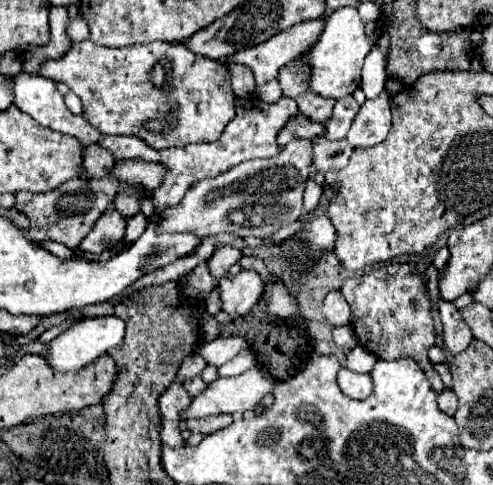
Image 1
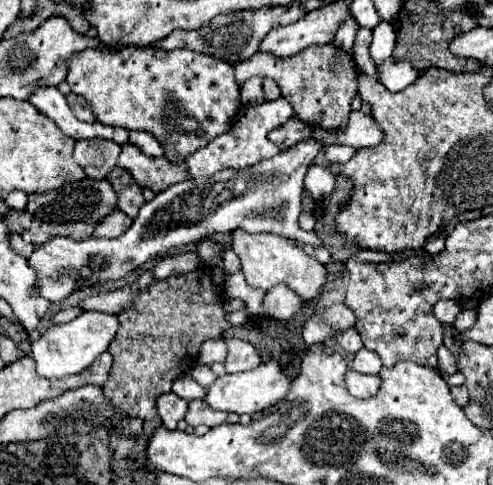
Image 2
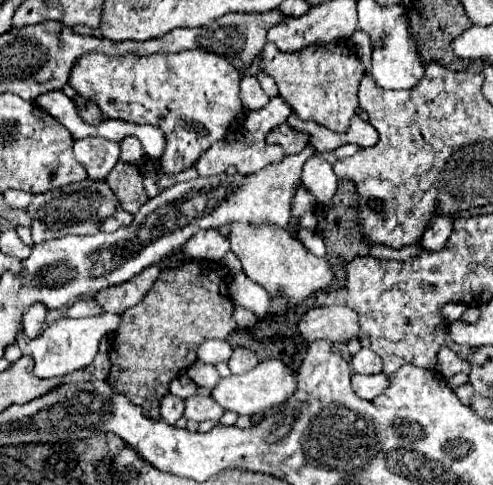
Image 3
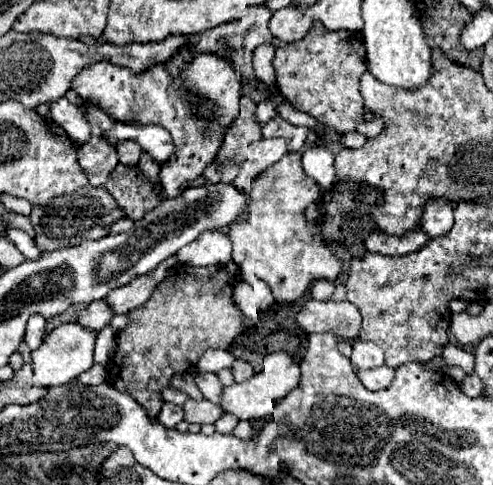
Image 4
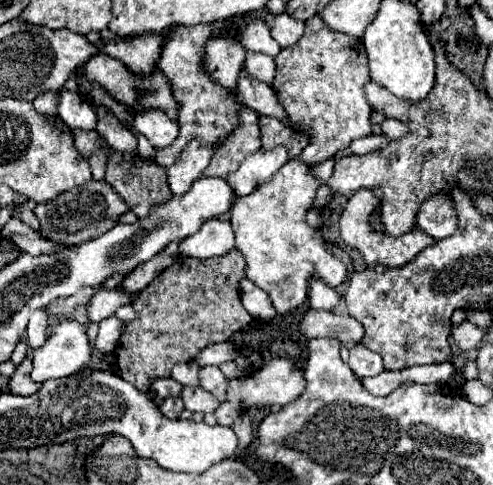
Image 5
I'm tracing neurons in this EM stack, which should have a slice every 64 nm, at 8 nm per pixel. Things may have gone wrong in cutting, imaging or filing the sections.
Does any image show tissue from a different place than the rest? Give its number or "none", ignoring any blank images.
none

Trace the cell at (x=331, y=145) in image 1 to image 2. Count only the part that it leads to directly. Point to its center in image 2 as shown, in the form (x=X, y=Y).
(x=336, y=154)

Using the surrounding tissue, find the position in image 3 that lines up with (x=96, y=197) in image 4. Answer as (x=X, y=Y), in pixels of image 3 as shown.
(x=96, y=190)

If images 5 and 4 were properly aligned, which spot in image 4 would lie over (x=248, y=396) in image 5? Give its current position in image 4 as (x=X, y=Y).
(x=248, y=403)

